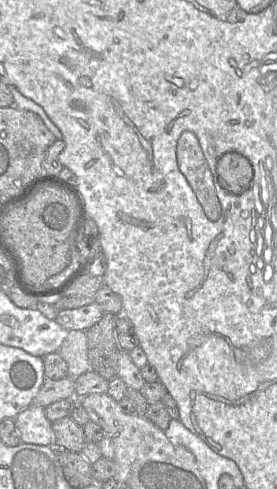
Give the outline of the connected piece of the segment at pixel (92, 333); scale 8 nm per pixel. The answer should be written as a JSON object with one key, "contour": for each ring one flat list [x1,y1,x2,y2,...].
{"contour":[[104,313,86,332,90,369,107,381,118,376,120,348,116,340,116,317]]}

